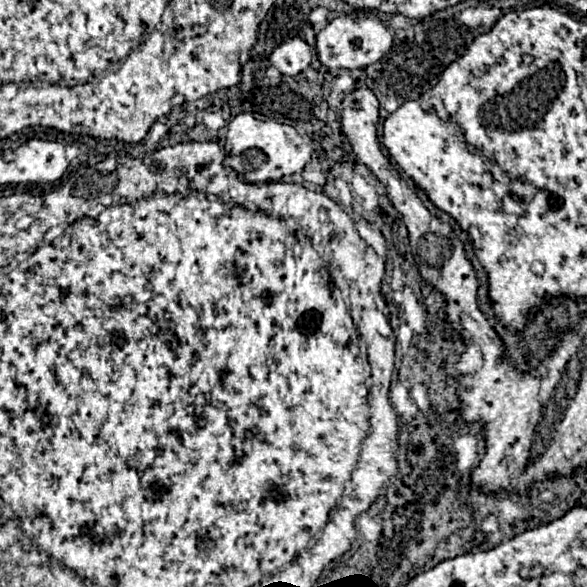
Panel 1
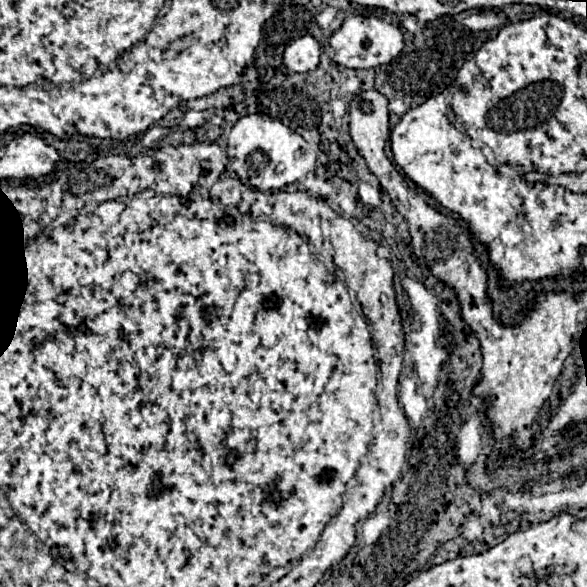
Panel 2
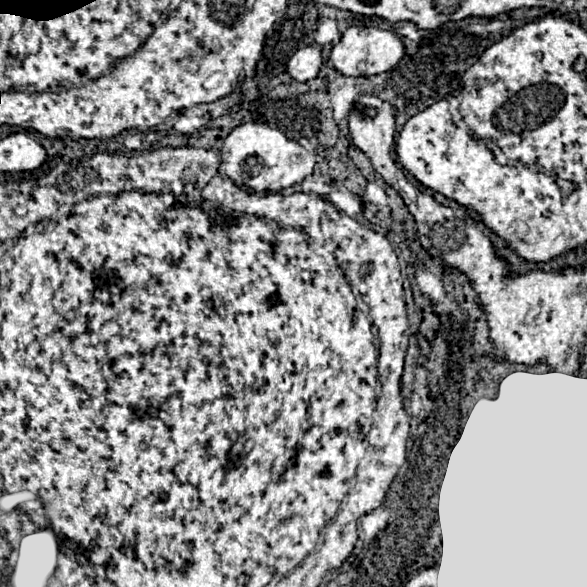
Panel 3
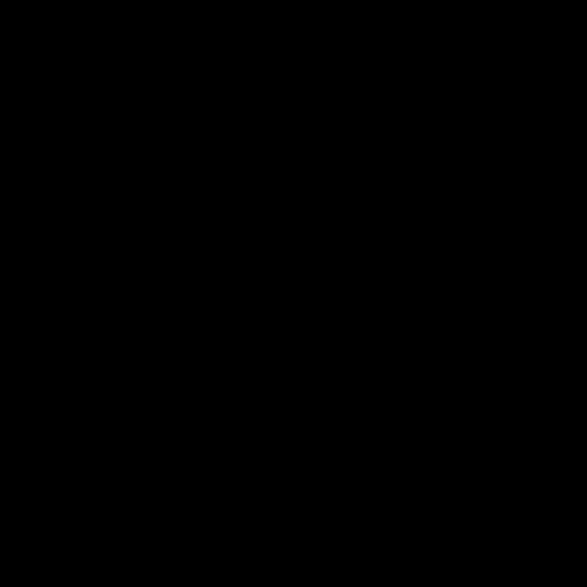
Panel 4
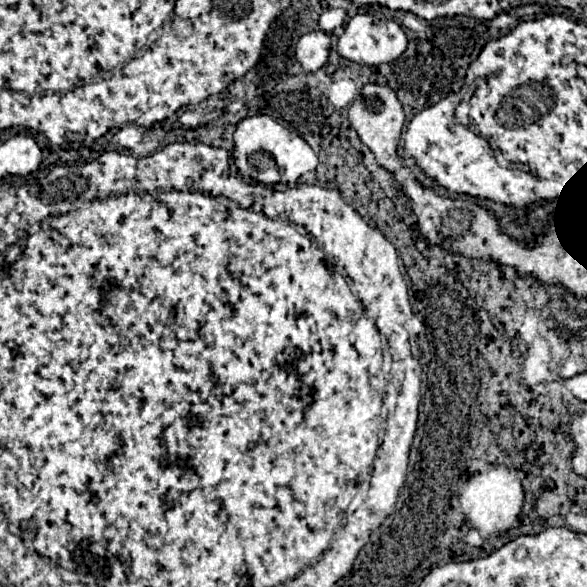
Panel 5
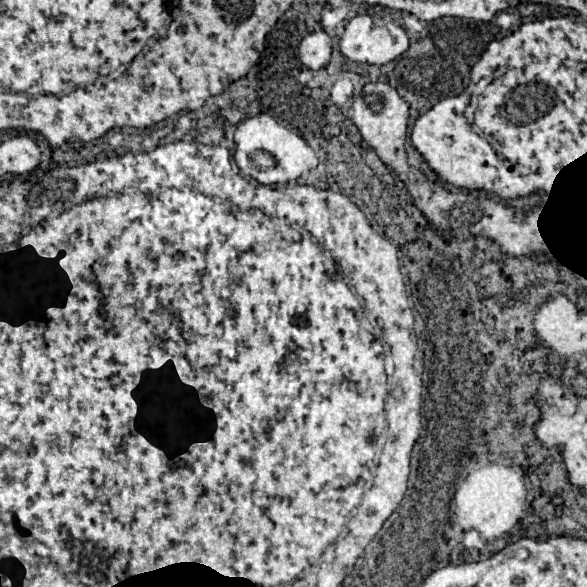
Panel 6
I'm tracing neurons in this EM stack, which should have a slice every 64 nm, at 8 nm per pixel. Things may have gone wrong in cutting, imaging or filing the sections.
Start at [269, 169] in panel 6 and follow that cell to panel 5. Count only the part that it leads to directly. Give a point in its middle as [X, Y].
[271, 154]

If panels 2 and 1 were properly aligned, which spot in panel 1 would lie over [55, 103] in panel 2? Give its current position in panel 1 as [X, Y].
[67, 104]

